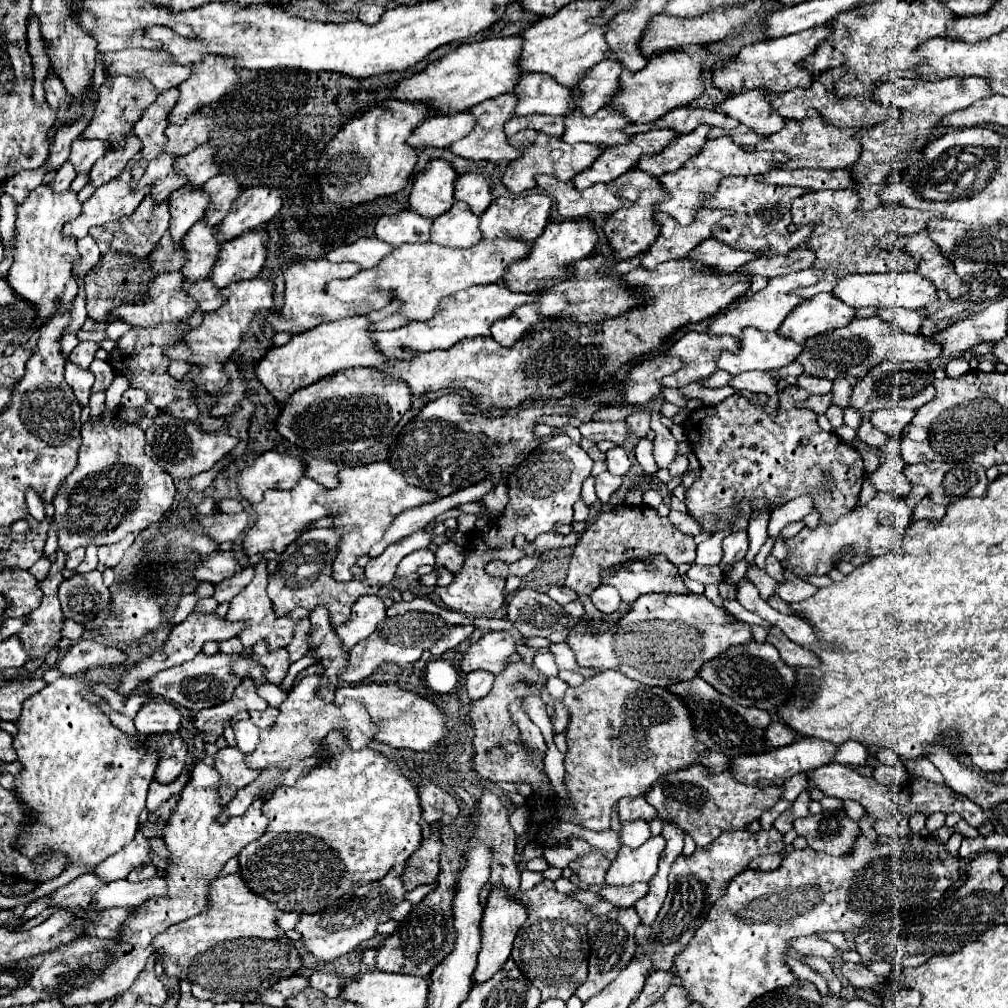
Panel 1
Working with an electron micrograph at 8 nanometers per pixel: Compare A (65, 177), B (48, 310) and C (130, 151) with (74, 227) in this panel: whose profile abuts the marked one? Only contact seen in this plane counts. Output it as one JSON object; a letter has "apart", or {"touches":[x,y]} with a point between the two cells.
{"A":"apart","B":{"touches":[68,221]},"C":{"touches":[119,174]}}

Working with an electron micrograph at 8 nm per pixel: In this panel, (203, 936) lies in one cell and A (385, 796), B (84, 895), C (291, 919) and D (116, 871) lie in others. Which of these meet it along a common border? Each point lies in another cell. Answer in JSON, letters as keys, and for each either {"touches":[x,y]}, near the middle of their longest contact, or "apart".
{"A":{"touches":[258,894]},"B":"apart","C":{"touches":[277,926]},"D":"apart"}

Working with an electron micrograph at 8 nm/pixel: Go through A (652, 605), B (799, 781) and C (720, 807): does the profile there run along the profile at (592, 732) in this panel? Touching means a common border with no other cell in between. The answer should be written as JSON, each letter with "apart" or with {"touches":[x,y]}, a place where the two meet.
{"A":{"touches":[632,678]},"B":"apart","C":{"touches":[671,772]}}

